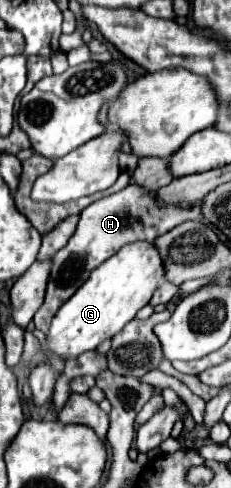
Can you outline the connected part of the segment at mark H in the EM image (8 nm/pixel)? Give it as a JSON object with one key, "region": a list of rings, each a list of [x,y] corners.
{"region":[[[131,183],[127,189],[113,193],[109,197],[103,197],[103,199],[95,201],[93,205],[89,205],[87,209],[83,209],[79,223],[77,223],[77,231],[73,233],[69,243],[53,257],[53,267],[51,267],[51,275],[49,275],[49,283],[47,283],[45,301],[33,317],[35,327],[41,329],[43,333],[47,333],[49,323],[51,323],[53,315],[57,313],[57,309],[87,281],[87,275],[93,269],[97,269],[103,261],[113,257],[123,245],[133,243],[133,241],[149,241],[151,243],[151,241],[155,241],[155,237],[167,233],[169,229],[177,227],[179,223],[185,223],[189,219],[201,219],[203,201],[205,199],[199,199],[189,207],[185,207],[181,203],[163,205],[157,189],[147,189],[139,183]]]}

